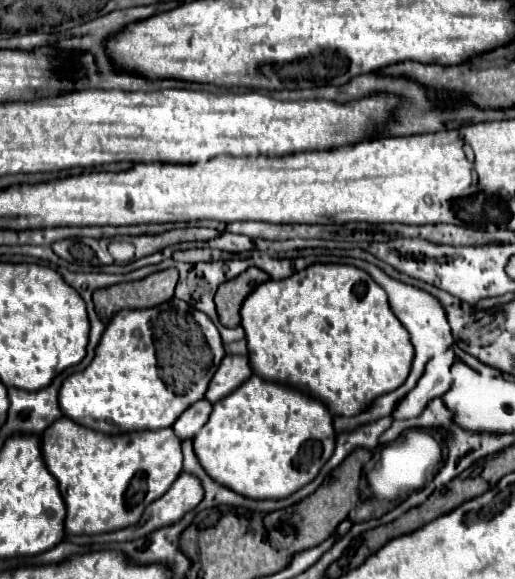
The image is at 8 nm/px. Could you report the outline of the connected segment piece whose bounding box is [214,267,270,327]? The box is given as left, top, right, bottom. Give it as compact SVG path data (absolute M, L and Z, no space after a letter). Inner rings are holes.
M250 267L244 273L240 273L238 277L222 283L216 291L216 297L214 297L222 325L238 327L240 325L242 301L256 289L256 285L260 285L268 279L270 277L262 269Z

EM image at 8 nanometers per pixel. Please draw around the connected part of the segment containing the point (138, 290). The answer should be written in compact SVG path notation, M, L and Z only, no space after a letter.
M164 269L140 281L118 283L112 287L96 289L94 291L96 313L104 323L108 323L112 315L122 309L138 309L138 307L146 309L146 307L160 305L174 297L176 283L178 283L178 271Z

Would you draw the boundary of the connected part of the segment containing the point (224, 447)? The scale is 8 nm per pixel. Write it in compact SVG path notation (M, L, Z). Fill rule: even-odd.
M252 375L234 393L214 403L208 423L194 437L194 451L206 473L210 473L214 481L230 485L236 493L252 499L284 499L308 485L320 473L324 461L334 453L334 443L336 431L332 425L332 413L320 399L304 391L300 393L296 387Z

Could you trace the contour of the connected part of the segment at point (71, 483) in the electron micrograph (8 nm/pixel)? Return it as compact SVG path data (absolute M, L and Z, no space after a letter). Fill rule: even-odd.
M60 417L42 433L42 453L66 501L66 533L98 535L136 525L144 509L162 497L182 473L182 447L172 427L106 435Z

